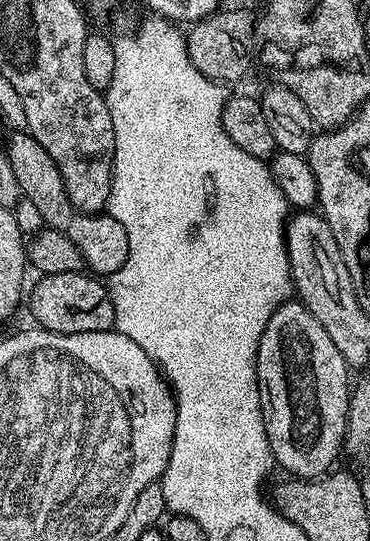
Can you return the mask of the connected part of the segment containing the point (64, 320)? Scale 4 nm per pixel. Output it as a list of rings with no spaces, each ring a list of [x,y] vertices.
[[[82,270],[43,274],[34,291],[29,291],[30,310],[39,327],[53,334],[79,334],[114,329],[114,305],[107,287]]]

